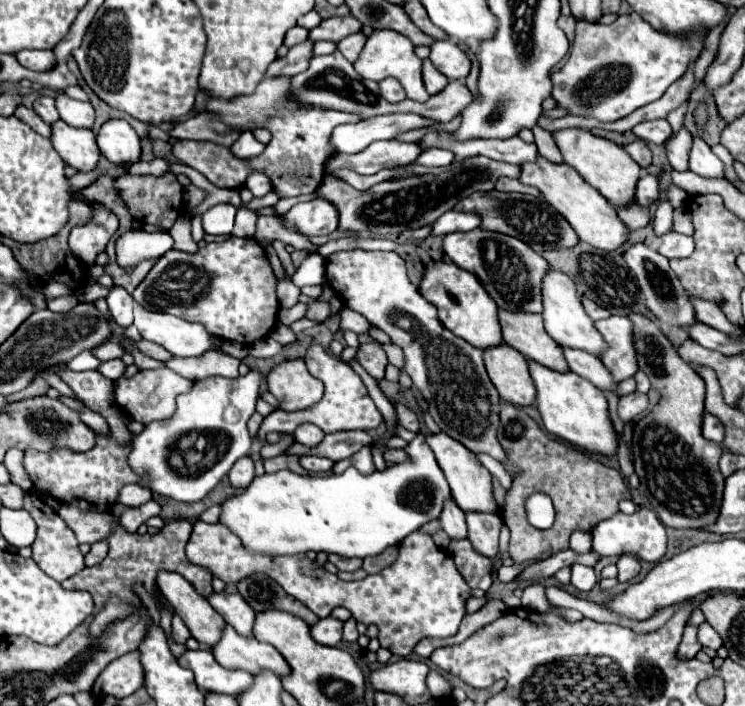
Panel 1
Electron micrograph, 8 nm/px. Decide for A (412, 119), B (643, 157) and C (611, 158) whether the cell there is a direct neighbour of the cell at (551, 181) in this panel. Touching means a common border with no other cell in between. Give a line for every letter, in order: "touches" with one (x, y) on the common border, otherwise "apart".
A: apart
B: apart
C: touches (588, 182)

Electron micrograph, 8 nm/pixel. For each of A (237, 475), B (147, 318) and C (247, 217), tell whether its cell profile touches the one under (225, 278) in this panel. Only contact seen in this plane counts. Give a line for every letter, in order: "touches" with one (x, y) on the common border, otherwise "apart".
A: apart
B: touches (176, 316)
C: touches (241, 236)

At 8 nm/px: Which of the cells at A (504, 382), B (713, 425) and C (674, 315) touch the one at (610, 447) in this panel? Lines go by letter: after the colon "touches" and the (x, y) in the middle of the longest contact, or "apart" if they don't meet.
A: touches (532, 381)
B: apart
C: apart

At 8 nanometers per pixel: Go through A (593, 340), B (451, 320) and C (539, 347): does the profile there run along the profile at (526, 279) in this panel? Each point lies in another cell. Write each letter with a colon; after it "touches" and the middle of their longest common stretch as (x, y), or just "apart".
A: touches (540, 291)
B: touches (476, 278)
C: touches (519, 310)

